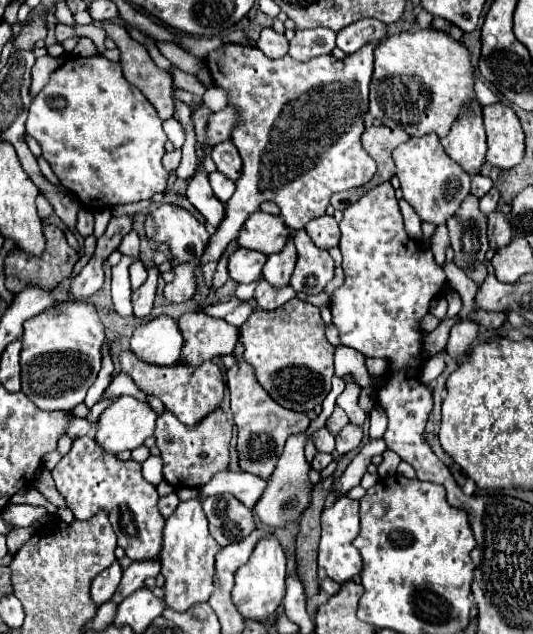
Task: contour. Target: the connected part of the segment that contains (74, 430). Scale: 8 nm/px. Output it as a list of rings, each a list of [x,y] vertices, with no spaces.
[[[72,418],[72,420],[70,420],[70,426],[68,426],[68,436],[70,436],[72,440],[82,438],[82,436],[86,436],[88,426],[90,426],[90,424],[88,424],[86,420],[82,420],[82,418]]]

